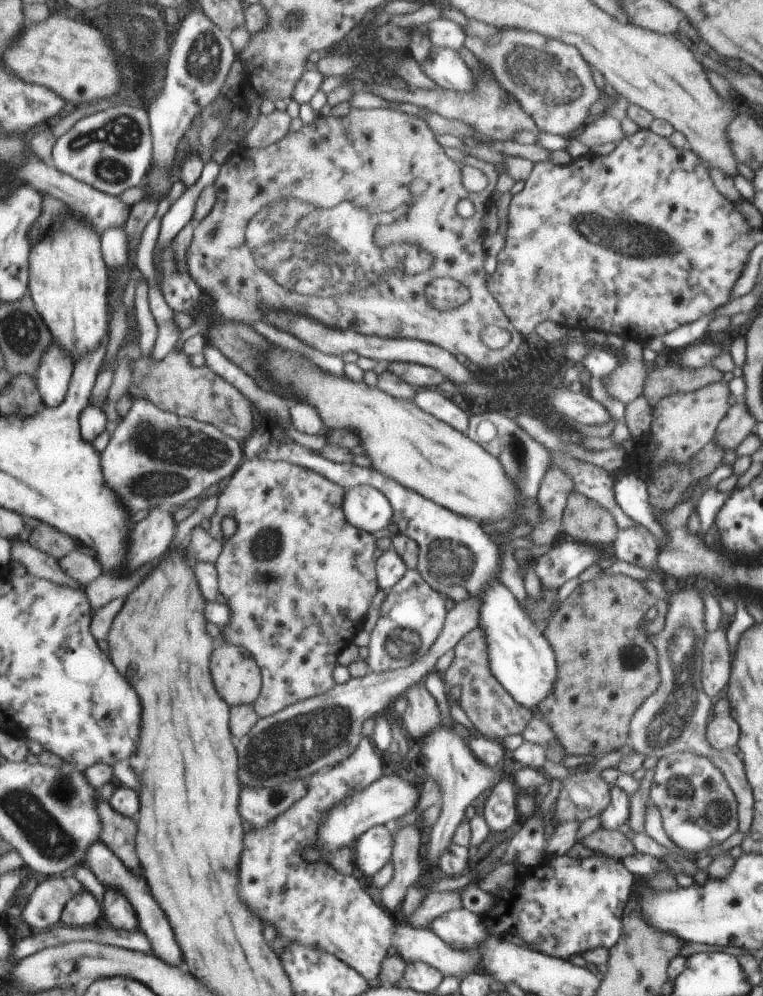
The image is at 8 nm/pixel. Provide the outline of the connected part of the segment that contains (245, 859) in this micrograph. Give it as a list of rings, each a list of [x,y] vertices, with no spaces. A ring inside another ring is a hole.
[[[363,738],[357,750],[340,765],[316,773],[308,779],[308,794],[287,813],[277,820],[273,820],[265,828],[253,828],[245,836],[245,852],[241,858],[241,894],[245,894],[245,902],[253,906],[253,912],[267,924],[273,924],[279,932],[279,937],[292,942],[301,942],[309,946],[317,946],[329,954],[352,967],[357,974],[365,979],[373,980],[379,972],[379,964],[383,956],[387,954],[387,948],[391,944],[391,930],[393,922],[389,914],[385,914],[383,908],[379,908],[369,894],[359,886],[359,882],[353,876],[345,876],[337,872],[329,862],[318,860],[307,862],[303,858],[303,852],[307,848],[317,849],[319,842],[319,828],[333,806],[344,802],[345,798],[357,794],[372,785],[380,778],[381,762],[372,748],[371,740]]]

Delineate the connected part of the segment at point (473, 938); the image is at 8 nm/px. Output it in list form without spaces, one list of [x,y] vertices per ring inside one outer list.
[[[464,907],[445,912],[430,924],[430,930],[457,952],[477,948],[490,935],[479,916]]]

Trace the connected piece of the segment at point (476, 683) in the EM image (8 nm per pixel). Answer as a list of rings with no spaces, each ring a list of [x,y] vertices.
[[[476,627],[461,638],[460,642],[454,647],[454,655],[451,664],[441,674],[442,682],[447,686],[455,687],[460,690],[460,698],[457,705],[463,710],[469,720],[469,726],[475,733],[484,738],[491,738],[502,741],[509,735],[521,734],[524,732],[528,723],[533,721],[534,711],[527,706],[517,703],[500,683],[491,674],[488,667],[488,646],[484,639],[484,631]]]

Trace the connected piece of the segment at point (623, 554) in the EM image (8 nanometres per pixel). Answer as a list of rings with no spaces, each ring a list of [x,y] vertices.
[[[639,525],[637,528],[618,530],[612,546],[615,561],[651,570],[657,580],[662,581],[665,574],[657,566],[658,544],[644,527]]]

